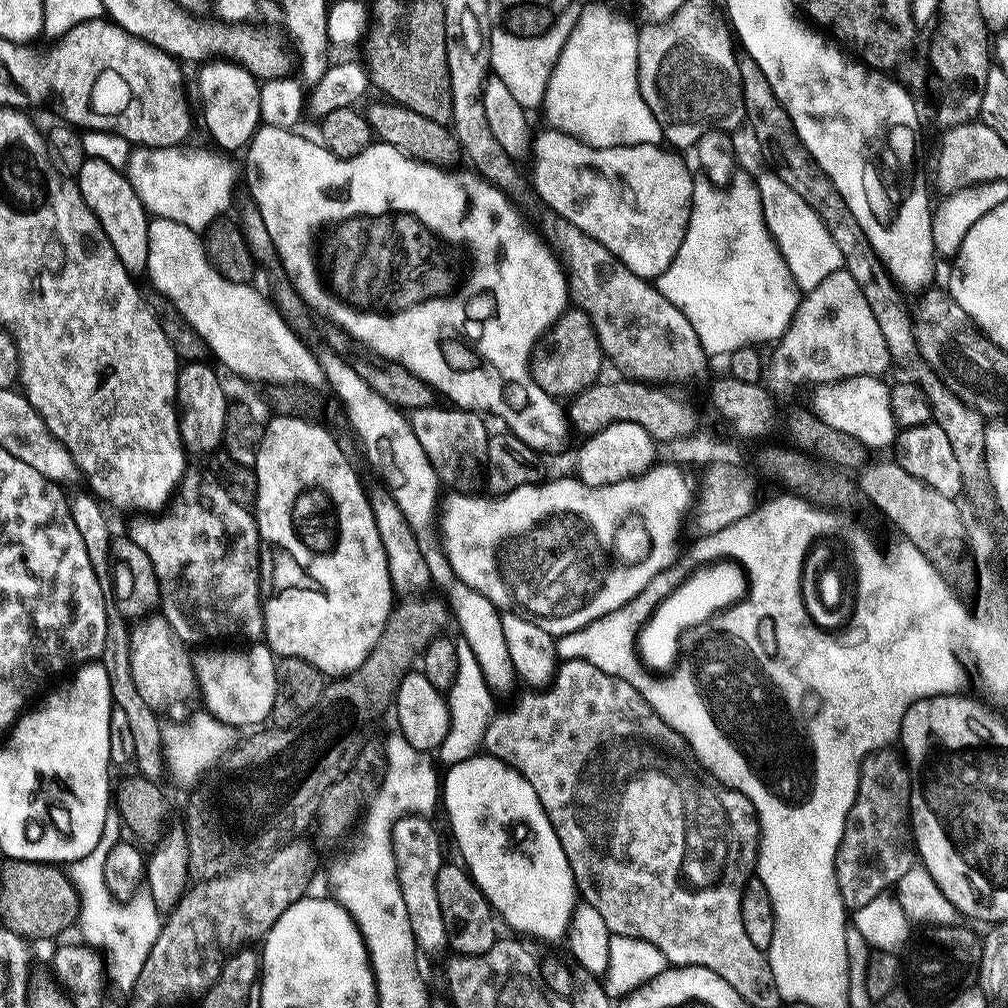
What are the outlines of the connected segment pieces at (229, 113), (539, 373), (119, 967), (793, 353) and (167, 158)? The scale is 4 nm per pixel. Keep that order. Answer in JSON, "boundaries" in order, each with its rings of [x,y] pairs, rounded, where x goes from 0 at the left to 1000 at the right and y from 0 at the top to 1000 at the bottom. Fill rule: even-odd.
{"boundaries":[[[[221,62],[222,63],[203,63],[198,75],[198,95],[202,98],[202,123],[210,134],[210,139],[215,148],[231,153],[243,146],[259,126],[257,111],[258,83],[237,63]]],[[[562,308],[532,339],[524,358],[527,380],[553,395],[566,395],[580,389],[596,376],[595,364],[601,361],[585,313],[574,308]]],[[[95,869],[95,877],[91,877],[91,881],[83,877],[83,889],[78,894],[77,922],[79,921],[80,927],[83,928],[80,929],[82,936],[111,946],[113,956],[111,958],[110,952],[110,973],[112,970],[123,986],[130,985],[159,926],[161,907],[147,887],[136,887],[125,894],[115,892],[105,879],[105,875],[99,877],[99,869]]],[[[839,269],[823,272],[823,276],[815,276],[810,286],[801,287],[795,297],[792,308],[784,319],[784,323],[769,338],[765,350],[769,351],[768,362],[778,369],[803,369],[806,373],[805,382],[824,381],[821,373],[830,373],[832,377],[841,377],[841,369],[848,369],[850,373],[876,374],[877,368],[882,368],[885,356],[879,347],[879,335],[875,335],[875,327],[869,318],[870,311],[865,310],[865,302],[860,298],[859,290],[847,280],[847,276]]],[[[183,145],[132,146],[127,154],[125,174],[143,201],[144,210],[161,218],[177,220],[198,232],[219,217],[230,202],[230,163],[225,154],[214,149],[186,151],[185,148]]]]}

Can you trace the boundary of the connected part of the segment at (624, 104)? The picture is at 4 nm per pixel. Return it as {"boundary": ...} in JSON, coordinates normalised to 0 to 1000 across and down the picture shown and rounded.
{"boundary":[[[585,2],[575,9],[575,17],[565,30],[562,46],[558,46],[558,63],[552,63],[542,85],[538,112],[544,118],[543,126],[570,139],[576,139],[590,147],[615,147],[619,143],[655,143],[659,134],[655,123],[645,113],[645,105],[635,92],[631,76],[631,34],[632,25],[618,20],[602,2],[588,8]]]}

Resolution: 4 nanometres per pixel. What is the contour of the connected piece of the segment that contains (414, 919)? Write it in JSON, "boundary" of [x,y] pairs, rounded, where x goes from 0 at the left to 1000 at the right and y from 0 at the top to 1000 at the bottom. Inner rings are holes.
{"boundary":[[[401,810],[389,821],[393,870],[399,883],[399,896],[403,899],[403,911],[407,911],[414,941],[425,948],[433,948],[444,940],[442,915],[438,915],[438,902],[435,900],[435,863],[438,856],[437,829],[429,815],[420,810]]]}

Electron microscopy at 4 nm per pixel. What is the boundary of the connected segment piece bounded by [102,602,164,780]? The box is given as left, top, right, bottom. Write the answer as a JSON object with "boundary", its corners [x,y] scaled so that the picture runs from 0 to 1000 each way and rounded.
{"boundary":[[[115,597],[105,598],[105,637],[101,658],[106,665],[110,677],[110,688],[114,701],[124,705],[128,712],[128,721],[132,725],[133,756],[138,760],[138,767],[148,773],[158,773],[162,769],[162,742],[160,740],[160,715],[157,716],[156,707],[141,693],[136,681],[133,679],[132,669],[129,665],[129,626],[128,616],[125,614],[120,600]]]}

